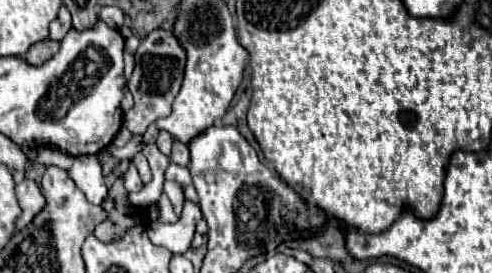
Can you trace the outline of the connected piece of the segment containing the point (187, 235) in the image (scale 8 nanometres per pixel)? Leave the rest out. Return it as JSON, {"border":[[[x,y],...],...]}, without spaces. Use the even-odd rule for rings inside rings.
{"border":[[[185,199],[183,203],[183,213],[179,217],[179,221],[175,225],[161,225],[155,227],[151,225],[149,229],[149,239],[153,245],[161,245],[167,247],[171,253],[181,255],[189,249],[193,233],[195,233],[195,225],[201,221],[201,209],[197,203]]]}

